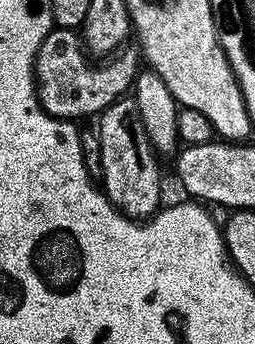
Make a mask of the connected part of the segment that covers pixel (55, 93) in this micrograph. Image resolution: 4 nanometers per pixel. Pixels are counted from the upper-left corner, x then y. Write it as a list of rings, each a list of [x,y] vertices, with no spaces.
[[[52,29],[49,35],[45,35],[45,43],[41,43],[35,56],[35,92],[44,113],[58,117],[60,121],[75,123],[78,117],[91,117],[106,109],[97,125],[99,181],[112,205],[131,220],[146,220],[161,207],[159,169],[150,142],[142,126],[136,123],[135,104],[129,99],[113,104],[126,89],[128,92],[134,86],[140,72],[138,48],[124,47],[110,59],[92,63],[83,48],[80,34],[73,29]]]

